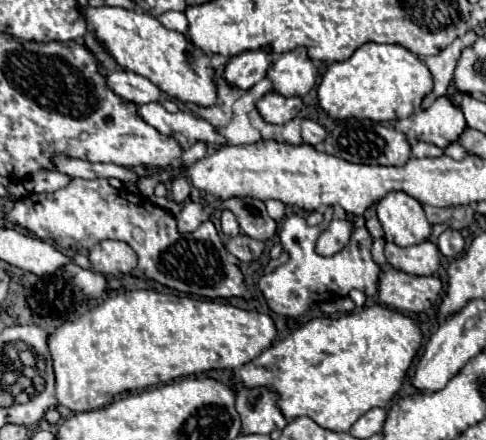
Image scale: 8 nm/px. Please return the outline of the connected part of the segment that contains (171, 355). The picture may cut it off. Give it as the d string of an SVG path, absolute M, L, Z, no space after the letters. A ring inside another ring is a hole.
M147 289L127 291L105 299L93 311L83 313L77 321L63 323L49 335L49 351L57 379L57 401L71 411L91 411L111 403L113 397L123 391L145 389L177 377L199 375L213 369L235 369L269 349L275 335L275 323L267 313L245 311L229 303L209 299L163 295Z

